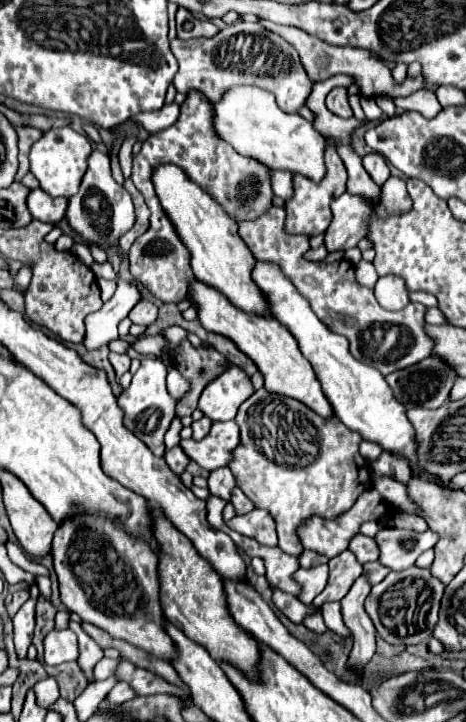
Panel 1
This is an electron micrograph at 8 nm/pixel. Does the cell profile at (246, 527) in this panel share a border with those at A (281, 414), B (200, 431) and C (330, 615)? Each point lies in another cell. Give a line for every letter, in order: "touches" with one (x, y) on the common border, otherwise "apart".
A: touches (274, 522)
B: apart
C: apart

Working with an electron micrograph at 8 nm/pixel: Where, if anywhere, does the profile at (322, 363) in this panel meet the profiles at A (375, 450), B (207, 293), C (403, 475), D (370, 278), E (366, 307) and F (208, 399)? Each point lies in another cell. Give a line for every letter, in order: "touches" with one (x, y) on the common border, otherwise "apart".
A: touches (374, 442)
B: touches (307, 359)
C: touches (405, 457)
D: apart
E: touches (319, 318)
F: apart

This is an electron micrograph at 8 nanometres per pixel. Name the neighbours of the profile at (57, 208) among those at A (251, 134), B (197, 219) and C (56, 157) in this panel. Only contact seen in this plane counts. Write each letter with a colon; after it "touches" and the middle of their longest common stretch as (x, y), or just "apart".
A: apart
B: apart
C: touches (51, 196)

